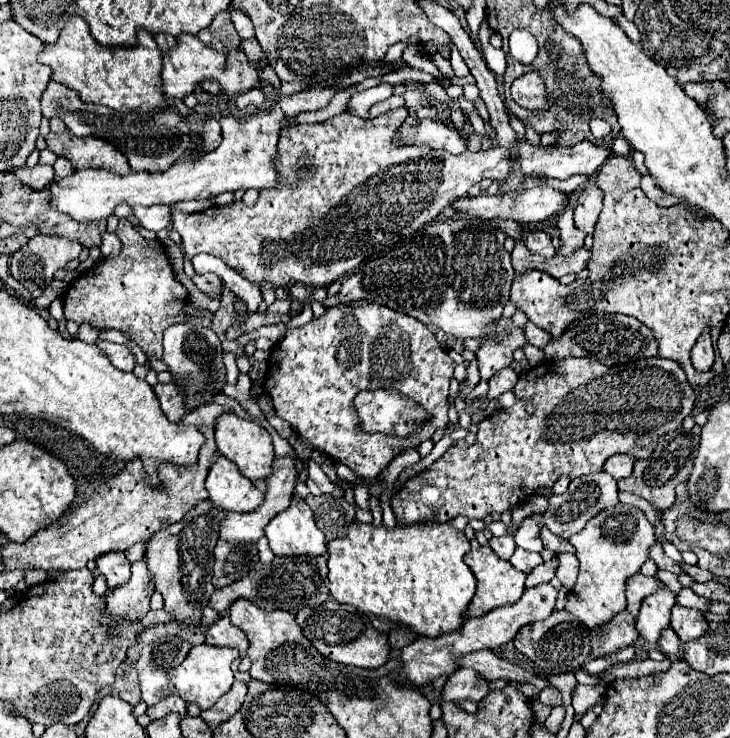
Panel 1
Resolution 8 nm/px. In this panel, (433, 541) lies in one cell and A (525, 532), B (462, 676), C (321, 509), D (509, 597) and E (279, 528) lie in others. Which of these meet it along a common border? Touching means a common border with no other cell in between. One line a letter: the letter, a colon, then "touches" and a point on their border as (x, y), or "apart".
A: apart
B: apart
C: touches (345, 533)
D: touches (474, 577)
E: touches (327, 549)

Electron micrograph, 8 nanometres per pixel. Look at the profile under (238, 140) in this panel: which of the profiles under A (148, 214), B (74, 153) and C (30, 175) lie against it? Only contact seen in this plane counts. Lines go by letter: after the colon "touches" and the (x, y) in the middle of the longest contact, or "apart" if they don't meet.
A: touches (152, 205)
B: touches (105, 168)
C: touches (48, 183)

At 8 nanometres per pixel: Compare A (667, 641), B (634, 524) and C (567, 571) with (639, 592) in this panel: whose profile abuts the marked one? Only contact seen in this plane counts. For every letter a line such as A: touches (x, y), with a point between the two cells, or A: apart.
A: apart
B: touches (625, 588)
C: apart

